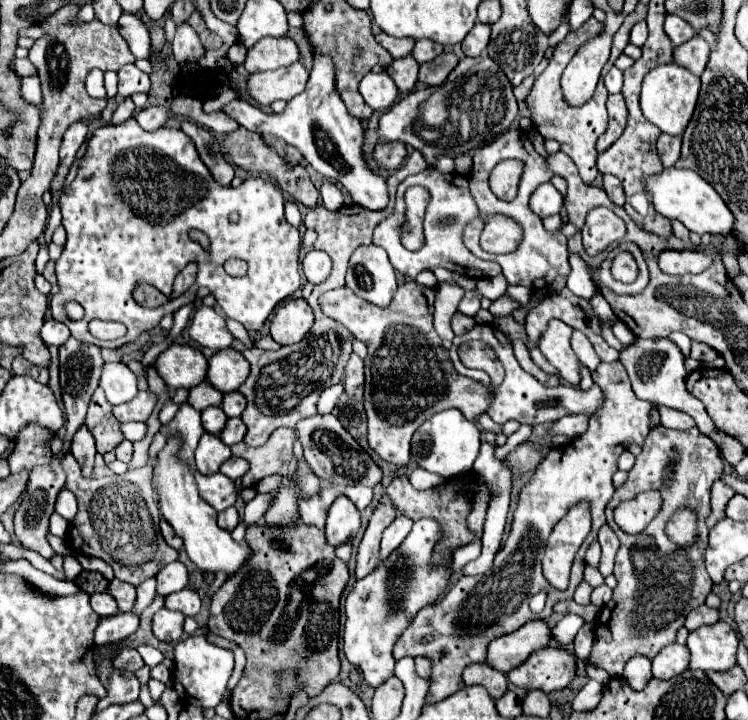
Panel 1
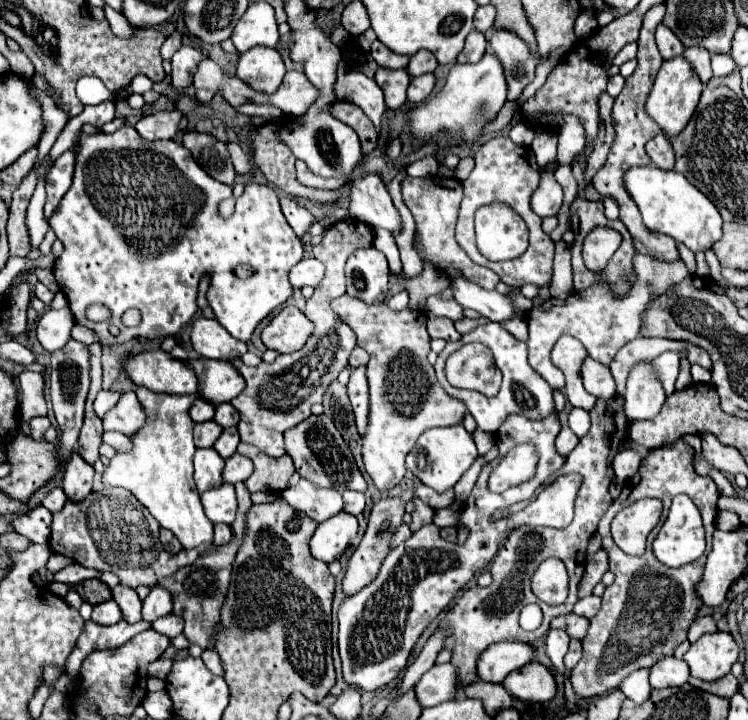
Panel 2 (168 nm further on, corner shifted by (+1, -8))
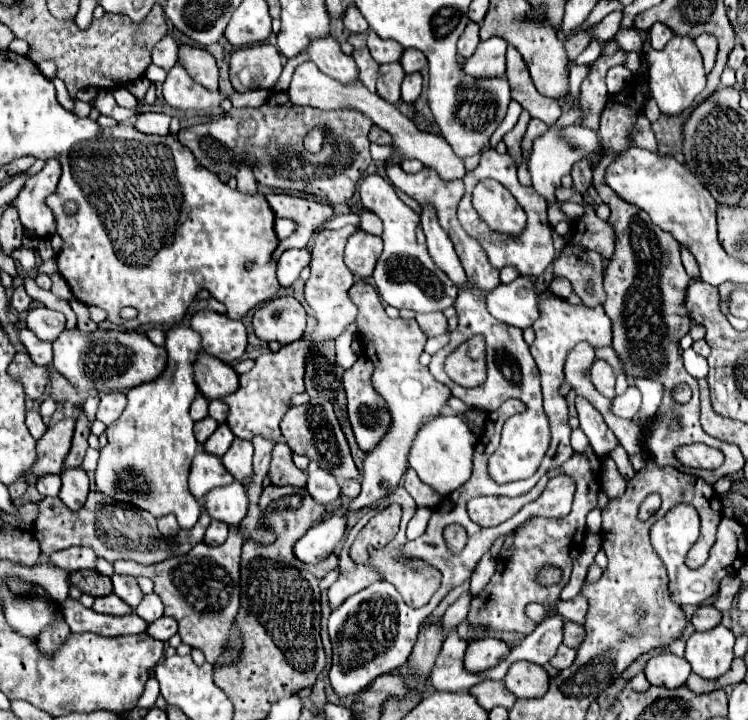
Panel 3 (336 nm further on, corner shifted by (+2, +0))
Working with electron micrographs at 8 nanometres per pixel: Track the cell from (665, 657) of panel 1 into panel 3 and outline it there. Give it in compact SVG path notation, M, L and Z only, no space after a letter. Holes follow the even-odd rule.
M669 650L653 656L645 666L645 676L655 686L679 688L691 674L691 666L685 658L673 656Z

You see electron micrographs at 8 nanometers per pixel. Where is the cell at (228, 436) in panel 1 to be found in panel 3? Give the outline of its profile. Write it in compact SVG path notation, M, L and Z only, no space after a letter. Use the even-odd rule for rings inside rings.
M223 424L223 426L217 428L215 436L211 436L211 440L207 440L207 444L203 444L203 446L205 446L207 452L211 452L211 454L215 454L215 456L223 456L223 454L229 450L233 438L235 438L235 436L233 436L231 428L229 428L227 424Z

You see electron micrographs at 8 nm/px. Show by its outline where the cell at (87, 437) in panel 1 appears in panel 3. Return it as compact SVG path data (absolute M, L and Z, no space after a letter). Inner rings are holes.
M79 466L79 468L65 468L61 472L61 492L59 498L71 508L71 510L79 510L85 504L85 498L89 494L89 476L87 472Z

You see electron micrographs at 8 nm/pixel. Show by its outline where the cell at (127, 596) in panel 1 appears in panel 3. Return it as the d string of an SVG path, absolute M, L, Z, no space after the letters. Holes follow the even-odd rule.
M113 574L111 580L113 580L113 594L117 594L117 596L119 596L123 602L127 602L131 608L135 608L135 606L141 602L143 592L139 590L135 578Z

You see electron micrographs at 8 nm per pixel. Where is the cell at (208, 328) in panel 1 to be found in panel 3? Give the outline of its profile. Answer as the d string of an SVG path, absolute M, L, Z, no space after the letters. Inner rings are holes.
M201 310L193 314L191 328L201 334L201 348L227 364L239 360L247 348L247 332L243 322L231 320L225 314Z

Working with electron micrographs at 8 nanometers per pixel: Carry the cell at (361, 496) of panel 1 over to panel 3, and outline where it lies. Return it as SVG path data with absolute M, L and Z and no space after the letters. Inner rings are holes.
M343 480L343 482L341 482L341 494L347 496L349 500L357 498L359 492L361 492L361 484L359 484L359 480Z

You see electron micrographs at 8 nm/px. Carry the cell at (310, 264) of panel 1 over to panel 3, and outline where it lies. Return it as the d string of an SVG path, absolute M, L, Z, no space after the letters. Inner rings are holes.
M307 248L301 250L285 250L277 264L277 278L281 286L291 286L303 268L307 268L311 262L311 254Z

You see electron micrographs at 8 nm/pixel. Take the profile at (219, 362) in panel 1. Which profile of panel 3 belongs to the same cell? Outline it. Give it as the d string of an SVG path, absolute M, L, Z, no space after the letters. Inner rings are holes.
M199 352L193 362L195 384L207 400L223 398L239 388L239 376L233 366L223 364L223 360L215 360L215 356L207 352Z

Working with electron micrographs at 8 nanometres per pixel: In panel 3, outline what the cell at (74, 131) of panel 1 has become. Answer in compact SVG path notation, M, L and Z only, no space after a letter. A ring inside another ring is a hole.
M47 160L45 168L29 178L19 192L15 206L19 210L21 224L29 230L35 230L39 238L51 238L55 234L53 212L45 206L45 198L55 192L61 178L59 160Z

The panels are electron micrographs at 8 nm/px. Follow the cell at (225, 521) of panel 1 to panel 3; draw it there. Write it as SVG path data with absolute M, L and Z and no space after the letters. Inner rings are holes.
M213 520L209 524L209 528L207 528L207 532L205 532L205 540L203 542L209 544L209 546L219 546L219 544L223 544L227 540L227 530L229 530L227 524Z

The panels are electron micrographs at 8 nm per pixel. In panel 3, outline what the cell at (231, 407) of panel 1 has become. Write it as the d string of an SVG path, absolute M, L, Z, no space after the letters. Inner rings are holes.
M211 400L209 402L209 416L213 420L217 420L219 424L225 424L227 422L227 414L229 414L229 408L223 400Z

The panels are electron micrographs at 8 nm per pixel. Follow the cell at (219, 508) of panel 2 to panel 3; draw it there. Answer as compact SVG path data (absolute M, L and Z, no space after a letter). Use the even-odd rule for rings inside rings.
M233 480L227 486L213 488L205 496L205 512L213 520L221 520L227 524L239 524L247 514L247 494L239 480Z

